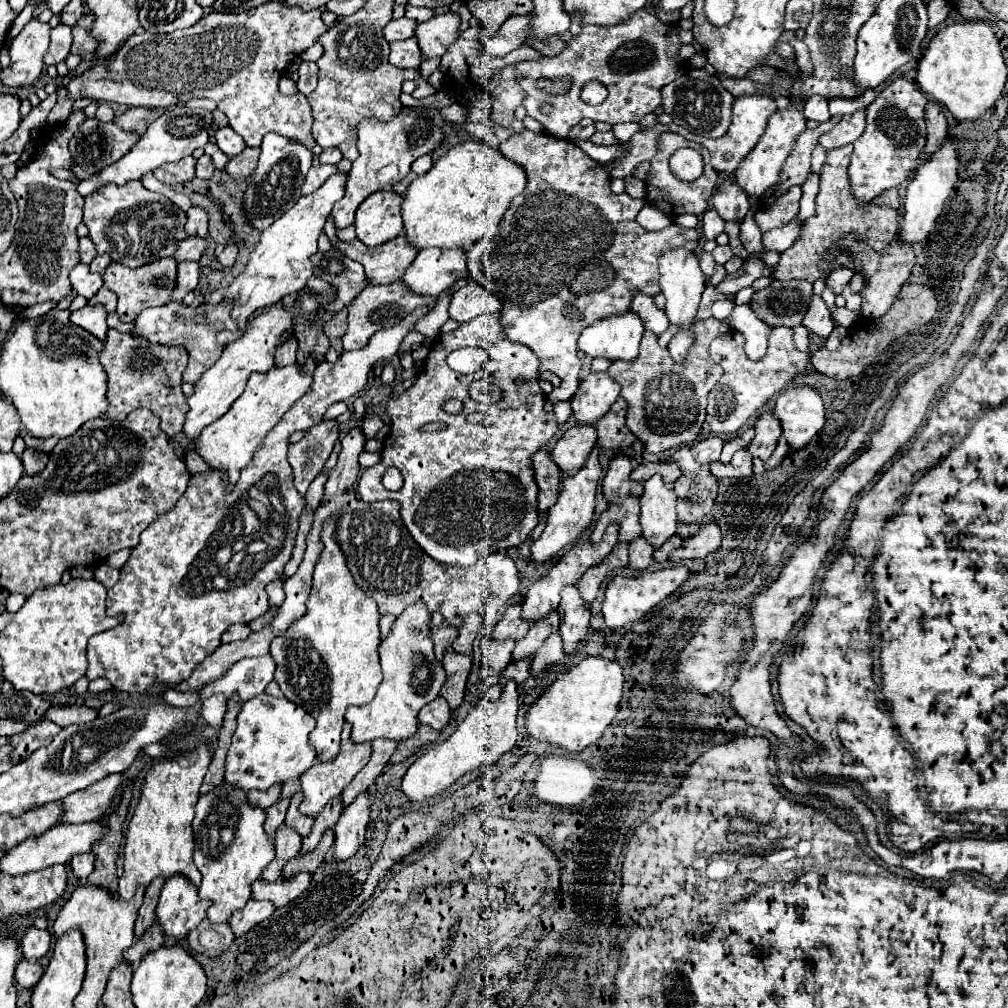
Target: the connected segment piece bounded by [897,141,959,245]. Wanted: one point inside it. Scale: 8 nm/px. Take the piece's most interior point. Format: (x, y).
(931, 183)

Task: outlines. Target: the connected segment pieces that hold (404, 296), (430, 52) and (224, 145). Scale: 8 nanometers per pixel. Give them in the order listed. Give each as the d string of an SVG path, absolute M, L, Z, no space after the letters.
M399 281L391 283L391 285L369 285L359 295L359 299L355 299L353 305L349 307L349 327L347 327L347 333L343 335L343 351L361 349L363 345L367 345L367 341L371 339L373 333L399 323L415 307L431 305L433 301L435 301L433 297L415 297L415 293L407 293L407 287Z
M457 13L437 15L431 21L419 23L415 37L421 47L421 59L441 59L443 53L459 39L461 19Z
M219 127L219 129L215 131L215 141L217 141L219 149L221 149L227 157L235 157L235 155L239 155L239 153L245 149L243 139L241 139L231 127Z

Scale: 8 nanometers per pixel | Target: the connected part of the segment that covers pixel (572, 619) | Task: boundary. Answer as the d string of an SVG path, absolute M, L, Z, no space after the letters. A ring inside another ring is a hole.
M577 587L575 589L563 589L563 601L559 603L559 617L561 617L561 625L559 625L559 633L565 645L565 653L577 653L579 643L591 633L589 627L589 619L591 619L591 611L583 605L583 599L579 597Z

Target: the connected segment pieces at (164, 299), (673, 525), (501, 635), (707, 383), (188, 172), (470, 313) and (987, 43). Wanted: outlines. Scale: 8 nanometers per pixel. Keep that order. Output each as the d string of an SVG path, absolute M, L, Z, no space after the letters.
M167 257L167 259L153 261L149 265L137 267L137 269L131 269L121 263L111 263L103 273L103 281L105 281L107 289L117 293L119 319L123 323L131 323L139 317L141 311L145 311L149 307L161 307L171 301L171 295L175 291L175 275L177 275L177 261L173 257Z
M659 475L651 477L645 483L645 493L641 497L641 527L643 537L659 549L677 529L677 515L675 515L675 493L669 489Z
M511 605L507 609L507 613L503 615L503 619L495 625L493 639L497 639L497 641L505 641L505 639L519 641L527 635L527 631L529 631L529 625L527 625L527 621L521 619L521 605Z
M715 317L699 321L695 325L697 339L687 357L687 365L675 365L671 357L667 357L667 349L657 345L657 335L645 331L639 357L631 363L613 363L609 367L607 373L621 385L621 397L629 405L627 427L639 441L643 441L649 453L661 453L671 447L689 445L699 437L701 425L705 421L707 393L723 375L723 369L709 357L709 345L729 329L729 325L717 321Z
M189 155L181 161L161 165L153 173L165 185L181 185L181 183L187 183L195 177L195 159L193 159L193 155Z
M469 281L463 289L459 289L449 305L449 317L467 323L473 317L485 315L485 313L499 313L501 301L491 295L487 289L483 289L477 281Z
M955 23L943 27L925 49L919 67L917 83L921 91L947 107L955 121L975 121L983 117L1001 97L1007 69L999 51L999 39L989 23Z

